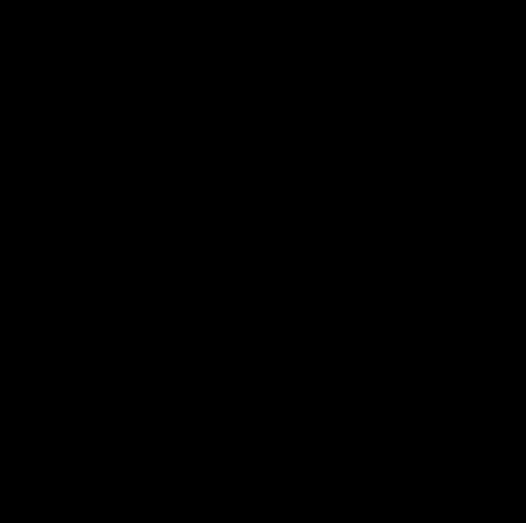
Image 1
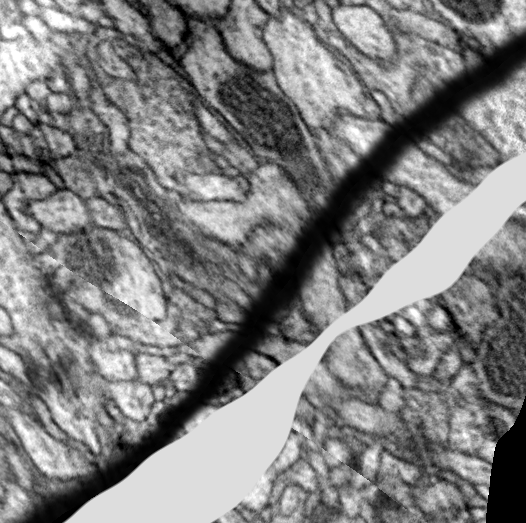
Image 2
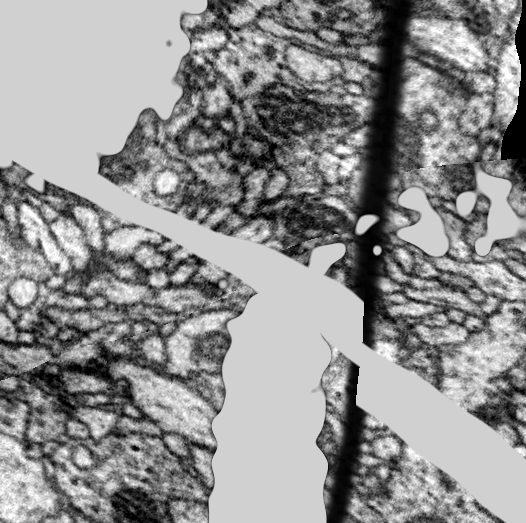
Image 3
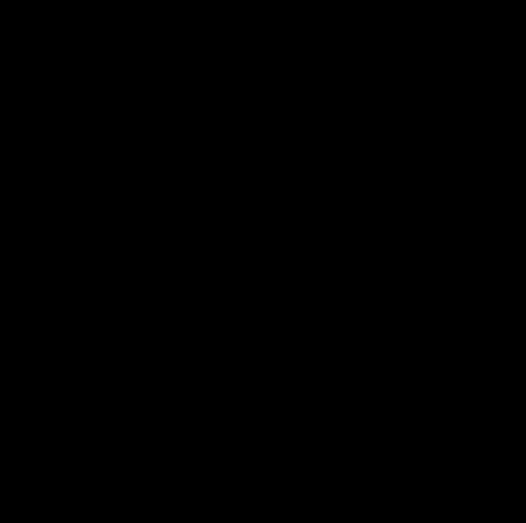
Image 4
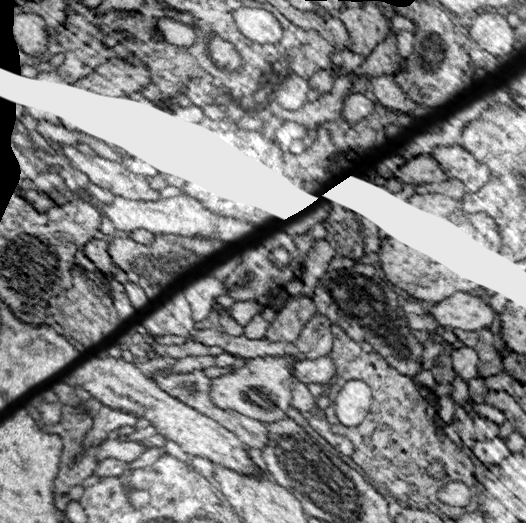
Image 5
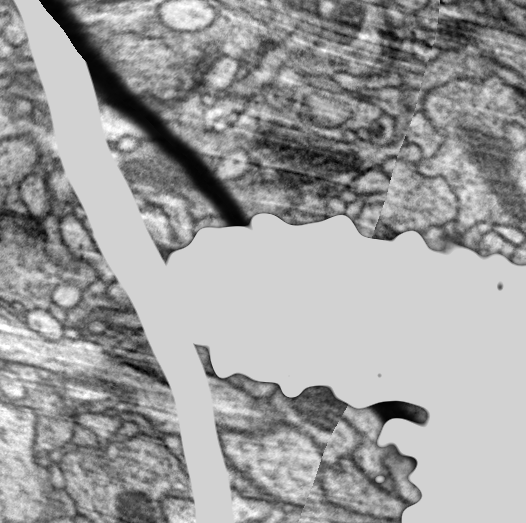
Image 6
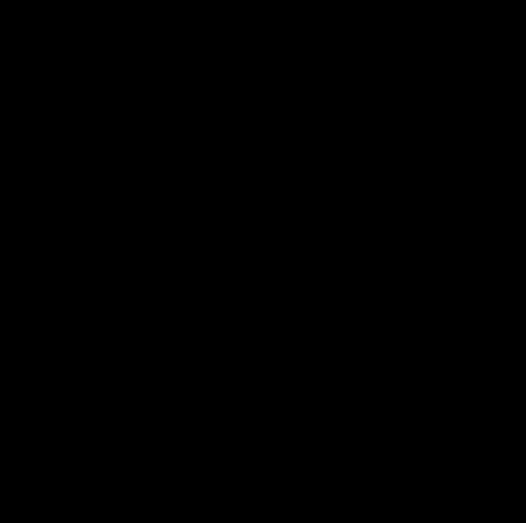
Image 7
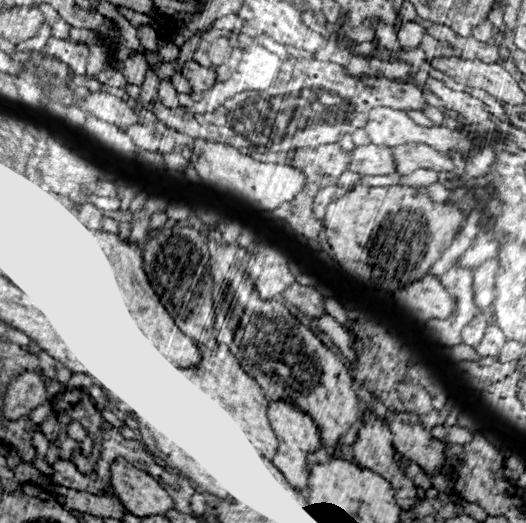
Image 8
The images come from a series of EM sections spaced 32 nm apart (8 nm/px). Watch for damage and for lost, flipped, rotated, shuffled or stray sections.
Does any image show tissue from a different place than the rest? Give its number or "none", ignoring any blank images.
none

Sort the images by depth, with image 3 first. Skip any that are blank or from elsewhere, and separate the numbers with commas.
3, 6, 5, 2, 8

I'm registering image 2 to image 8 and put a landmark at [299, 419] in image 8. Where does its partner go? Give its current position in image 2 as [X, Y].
[243, 58]

